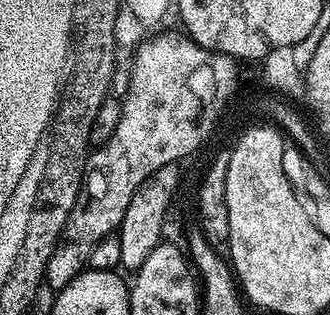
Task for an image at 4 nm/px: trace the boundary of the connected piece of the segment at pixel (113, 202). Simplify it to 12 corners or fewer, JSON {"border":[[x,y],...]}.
{"border":[[182,32],[130,66],[46,265],[63,290],[138,185],[197,145],[236,65]]}

